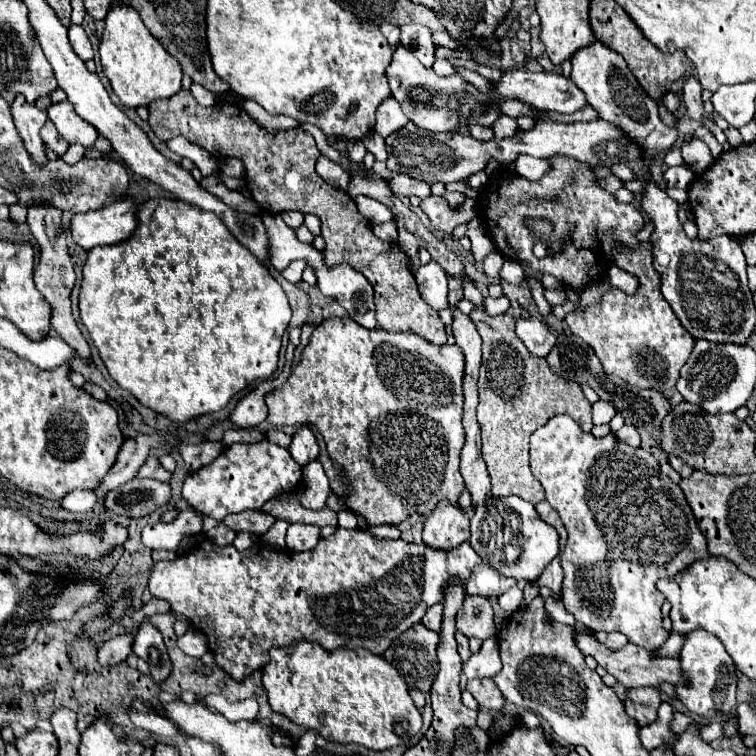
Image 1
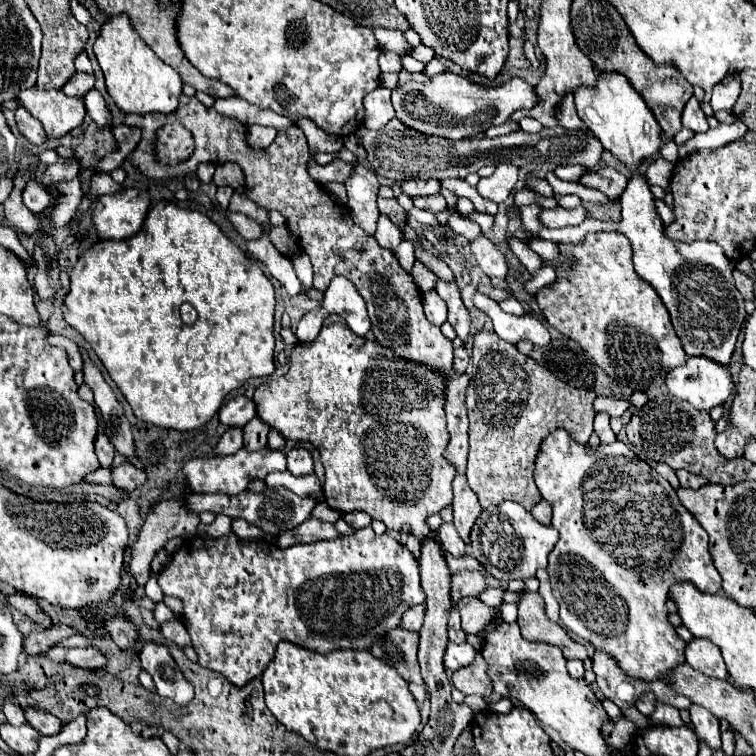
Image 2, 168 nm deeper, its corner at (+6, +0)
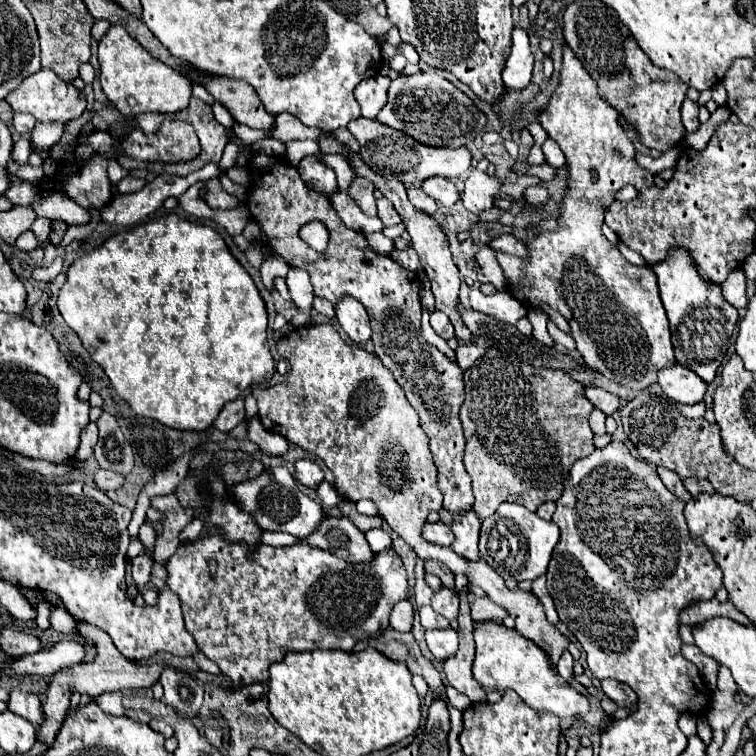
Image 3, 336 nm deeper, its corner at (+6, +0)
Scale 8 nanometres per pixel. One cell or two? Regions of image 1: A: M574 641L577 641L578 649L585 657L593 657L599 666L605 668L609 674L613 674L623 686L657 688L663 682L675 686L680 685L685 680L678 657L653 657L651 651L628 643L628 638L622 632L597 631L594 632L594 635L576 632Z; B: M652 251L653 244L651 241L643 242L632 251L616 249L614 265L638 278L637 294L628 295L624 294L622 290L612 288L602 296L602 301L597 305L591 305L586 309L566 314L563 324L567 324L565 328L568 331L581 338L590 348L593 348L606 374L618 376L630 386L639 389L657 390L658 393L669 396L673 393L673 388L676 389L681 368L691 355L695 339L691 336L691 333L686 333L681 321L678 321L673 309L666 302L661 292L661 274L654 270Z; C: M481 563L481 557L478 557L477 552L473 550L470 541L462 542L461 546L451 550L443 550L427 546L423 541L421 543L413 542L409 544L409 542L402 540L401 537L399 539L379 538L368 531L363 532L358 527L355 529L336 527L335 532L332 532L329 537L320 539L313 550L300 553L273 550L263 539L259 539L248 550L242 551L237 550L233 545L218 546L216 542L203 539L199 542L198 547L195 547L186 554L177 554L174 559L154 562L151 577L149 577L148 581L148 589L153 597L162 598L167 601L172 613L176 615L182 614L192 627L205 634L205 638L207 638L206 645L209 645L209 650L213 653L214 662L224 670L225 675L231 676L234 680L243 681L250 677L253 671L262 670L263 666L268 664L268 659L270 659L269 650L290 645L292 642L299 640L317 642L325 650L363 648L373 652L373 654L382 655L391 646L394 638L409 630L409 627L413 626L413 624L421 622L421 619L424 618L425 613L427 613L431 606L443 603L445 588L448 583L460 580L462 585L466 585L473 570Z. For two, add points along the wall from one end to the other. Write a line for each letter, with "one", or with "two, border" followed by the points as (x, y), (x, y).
A: two, border (594, 635), (600, 643), (611, 649), (619, 649), (628, 643)
B: one
C: one

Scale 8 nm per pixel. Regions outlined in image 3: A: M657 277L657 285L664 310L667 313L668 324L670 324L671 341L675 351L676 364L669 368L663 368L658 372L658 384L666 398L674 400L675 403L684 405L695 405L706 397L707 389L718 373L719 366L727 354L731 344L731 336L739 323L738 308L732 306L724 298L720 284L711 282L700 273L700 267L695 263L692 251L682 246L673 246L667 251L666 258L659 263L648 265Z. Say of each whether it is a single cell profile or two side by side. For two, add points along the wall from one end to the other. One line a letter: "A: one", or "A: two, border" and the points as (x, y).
A: two, border (676, 364), (680, 363), (692, 369), (707, 385)

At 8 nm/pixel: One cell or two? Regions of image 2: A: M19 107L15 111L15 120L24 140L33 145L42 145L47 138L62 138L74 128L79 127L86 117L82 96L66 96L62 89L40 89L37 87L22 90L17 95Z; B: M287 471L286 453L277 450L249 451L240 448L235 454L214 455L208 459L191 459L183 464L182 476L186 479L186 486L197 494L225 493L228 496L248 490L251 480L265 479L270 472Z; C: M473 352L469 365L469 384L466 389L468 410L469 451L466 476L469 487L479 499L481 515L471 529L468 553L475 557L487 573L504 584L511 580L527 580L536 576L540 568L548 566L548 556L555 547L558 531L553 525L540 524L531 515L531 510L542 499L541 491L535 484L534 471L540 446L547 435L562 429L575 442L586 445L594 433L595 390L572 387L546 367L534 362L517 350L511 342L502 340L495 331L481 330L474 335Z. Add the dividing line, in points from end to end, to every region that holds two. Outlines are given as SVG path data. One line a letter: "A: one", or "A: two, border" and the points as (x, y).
A: two, border (19, 105), (40, 123), (48, 137)
B: one
C: two, border (482, 510), (490, 505), (496, 505), (499, 502), (510, 499), (520, 503), (530, 511)

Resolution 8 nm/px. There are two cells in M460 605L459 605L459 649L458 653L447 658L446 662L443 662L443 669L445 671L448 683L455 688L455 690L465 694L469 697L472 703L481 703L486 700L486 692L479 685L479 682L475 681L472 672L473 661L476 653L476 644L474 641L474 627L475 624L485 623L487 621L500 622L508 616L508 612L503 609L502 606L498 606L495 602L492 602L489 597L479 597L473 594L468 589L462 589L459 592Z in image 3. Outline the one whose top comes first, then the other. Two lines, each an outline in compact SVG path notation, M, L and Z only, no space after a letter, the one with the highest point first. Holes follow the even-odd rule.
M462 589L459 592L459 649L458 653L447 658L443 662L443 669L445 671L448 683L455 688L455 690L465 694L469 697L472 703L481 703L486 700L486 692L475 681L472 672L473 661L476 653L476 644L474 641L474 627L475 623L470 616L470 605L468 602L468 589Z
M468 591L468 602L470 605L470 616L475 624L487 621L500 622L508 616L508 612L502 606L492 602L489 597L479 597Z

